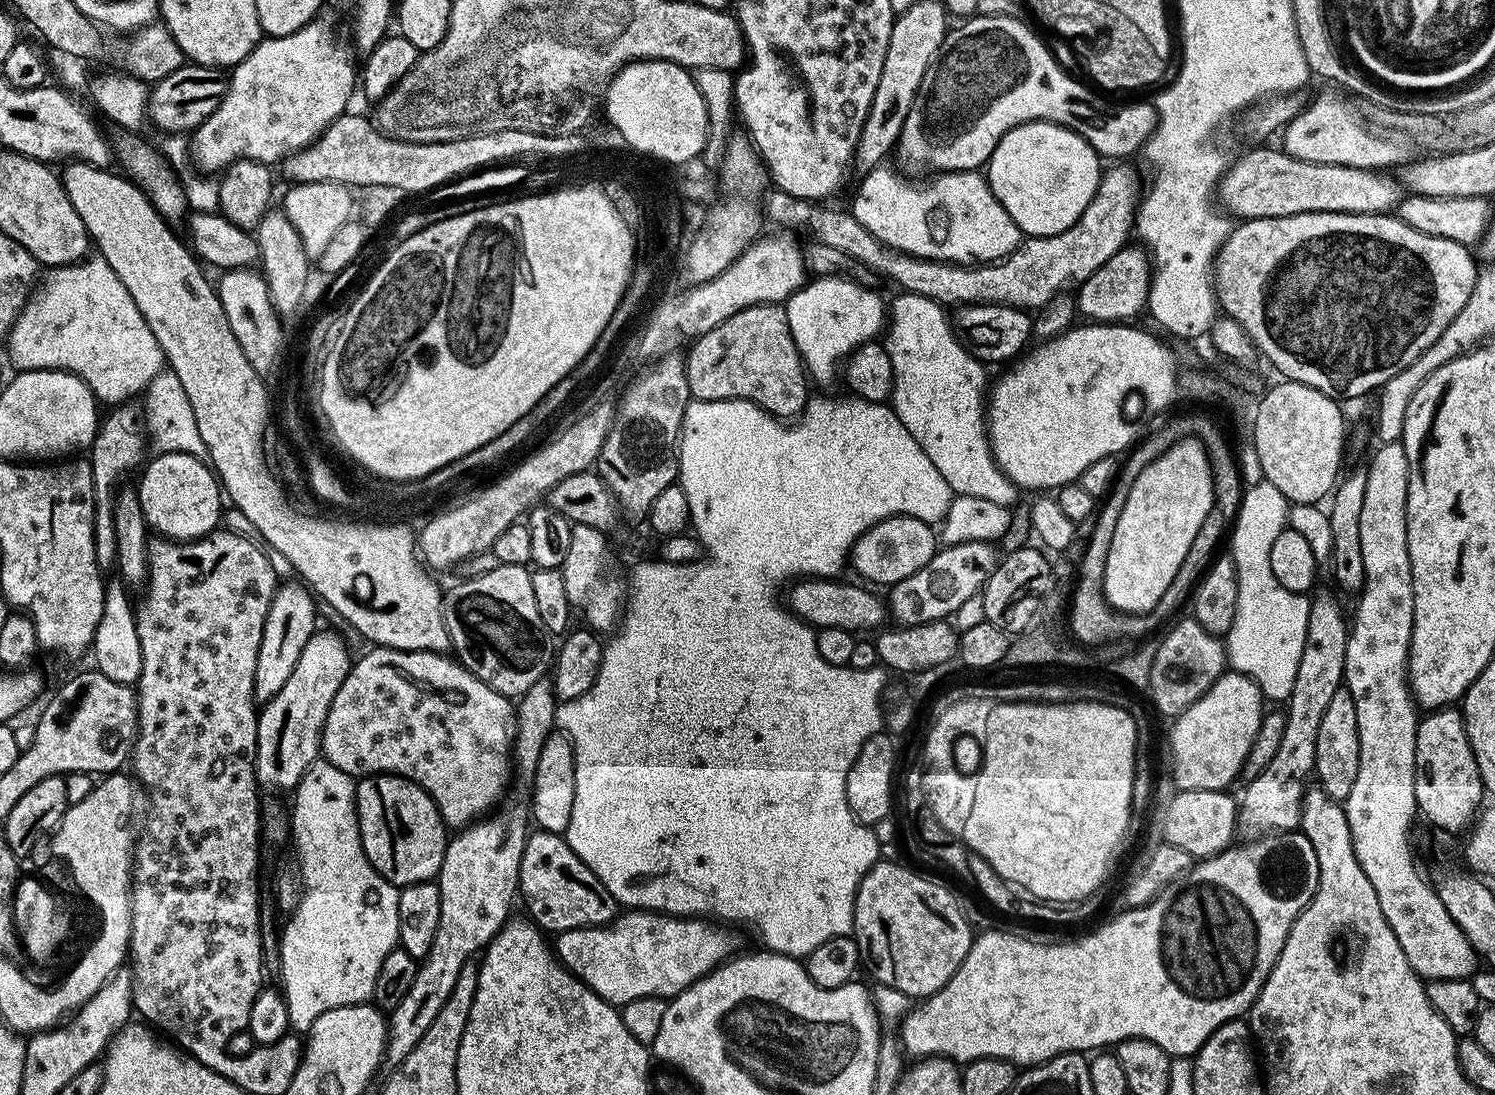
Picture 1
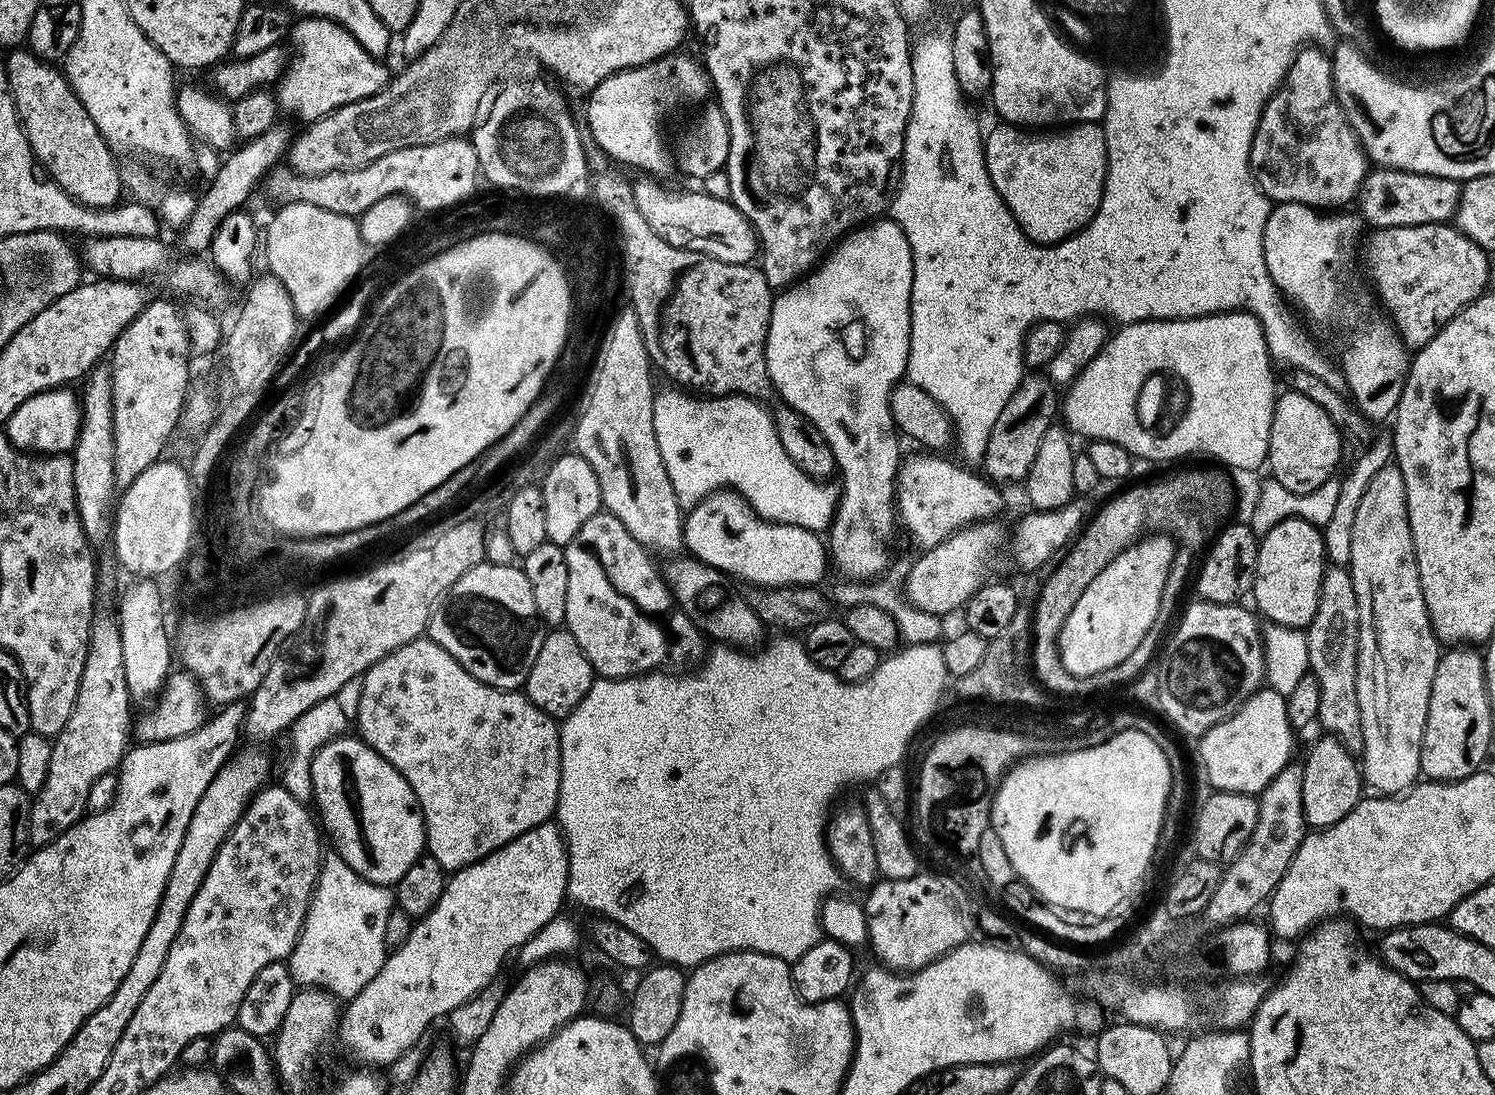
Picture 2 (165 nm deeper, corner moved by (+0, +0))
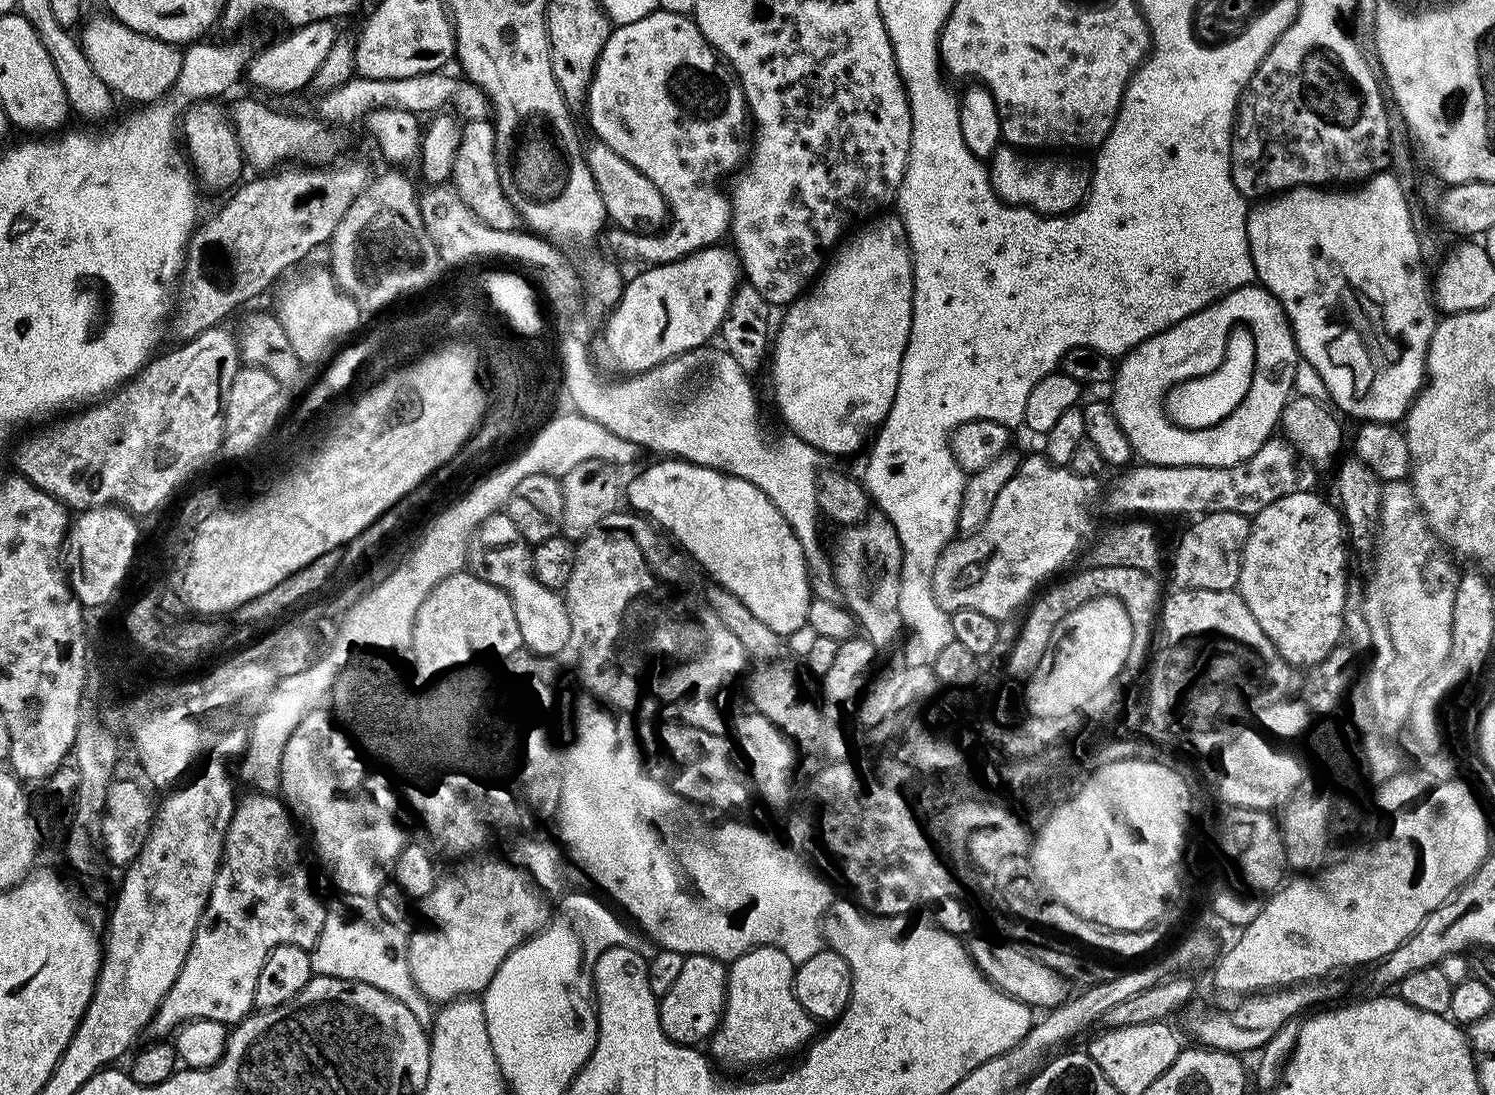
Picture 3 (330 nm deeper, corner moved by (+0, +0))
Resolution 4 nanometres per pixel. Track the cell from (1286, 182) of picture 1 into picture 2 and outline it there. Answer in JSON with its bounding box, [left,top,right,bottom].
[1358,166,1461,229]

